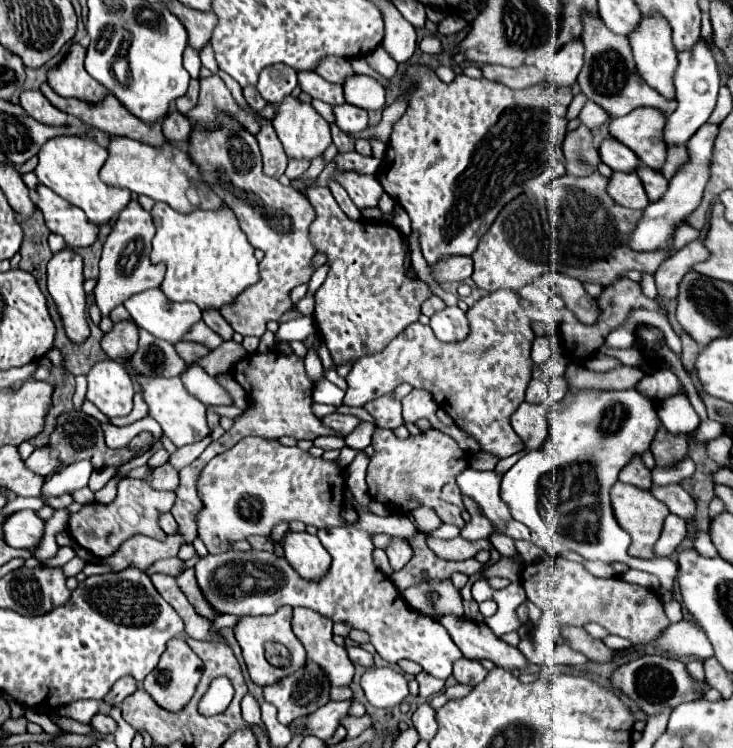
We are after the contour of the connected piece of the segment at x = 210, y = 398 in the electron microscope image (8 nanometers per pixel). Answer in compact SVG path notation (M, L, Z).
M191 366L181 374L181 380L187 388L187 392L195 398L199 398L205 406L231 406L233 400L227 394L227 390L209 376L201 366Z

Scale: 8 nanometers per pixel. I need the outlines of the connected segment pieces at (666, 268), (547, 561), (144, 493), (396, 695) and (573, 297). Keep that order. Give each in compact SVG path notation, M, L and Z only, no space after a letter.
M701 240L689 242L685 248L681 248L677 254L667 258L659 270L655 272L655 284L661 298L675 298L679 292L679 282L693 268L693 264L703 262L709 258L707 248L701 244Z
M541 558L527 564L521 570L521 586L525 588L527 600L541 610L543 618L559 620L563 626L585 626L587 622L597 622L611 634L627 638L633 644L653 642L661 630L671 624L655 592L629 584L623 578L595 578L579 562L569 562L565 558Z
M123 478L117 488L117 498L111 504L87 504L83 506L81 512L71 514L69 520L69 534L75 538L79 546L89 550L97 558L107 558L115 554L125 540L137 534L145 534L157 540L165 540L167 534L159 528L157 518L163 512L169 512L171 506L175 504L175 494L173 492L163 492L151 488L147 480L133 480L133 478Z
M367 668L361 678L361 688L365 690L369 704L375 708L397 706L409 696L405 676L391 668Z
M549 272L547 276L543 276L545 282L553 288L557 288L557 294L565 300L567 308L579 318L583 320L583 324L593 324L599 316L599 308L595 304L595 298L591 298L585 290L583 284L567 274L561 272Z

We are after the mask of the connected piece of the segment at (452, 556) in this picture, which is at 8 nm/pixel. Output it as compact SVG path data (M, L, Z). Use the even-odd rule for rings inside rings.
M461 536L457 538L451 538L451 540L441 540L441 538L429 538L427 540L429 548L439 556L439 558L447 558L447 560L463 560L463 558L471 558L475 556L475 552L481 552L481 550L493 550L491 542L489 540L475 540L475 542L469 542Z

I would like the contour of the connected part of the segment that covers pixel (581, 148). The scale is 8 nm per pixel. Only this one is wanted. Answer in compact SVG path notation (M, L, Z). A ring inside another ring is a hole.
M583 124L565 136L563 142L563 152L565 152L565 168L567 174L573 176L589 176L597 170L599 164L599 154L593 146L593 136L591 130L585 128Z

